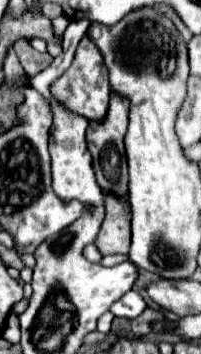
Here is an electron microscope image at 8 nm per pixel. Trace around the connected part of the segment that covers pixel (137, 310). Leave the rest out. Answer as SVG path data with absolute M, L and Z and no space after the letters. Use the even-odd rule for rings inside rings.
M131 290L111 306L111 312L123 318L137 318L145 308L147 308L145 300L135 290Z

